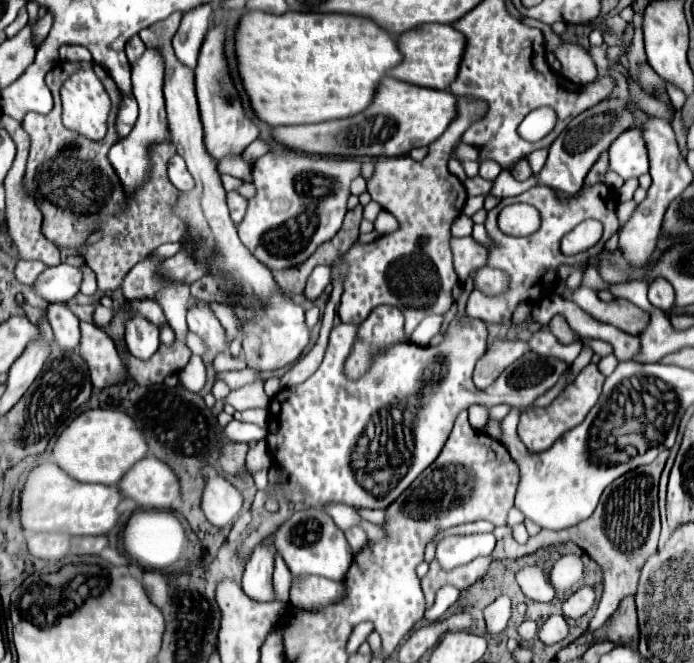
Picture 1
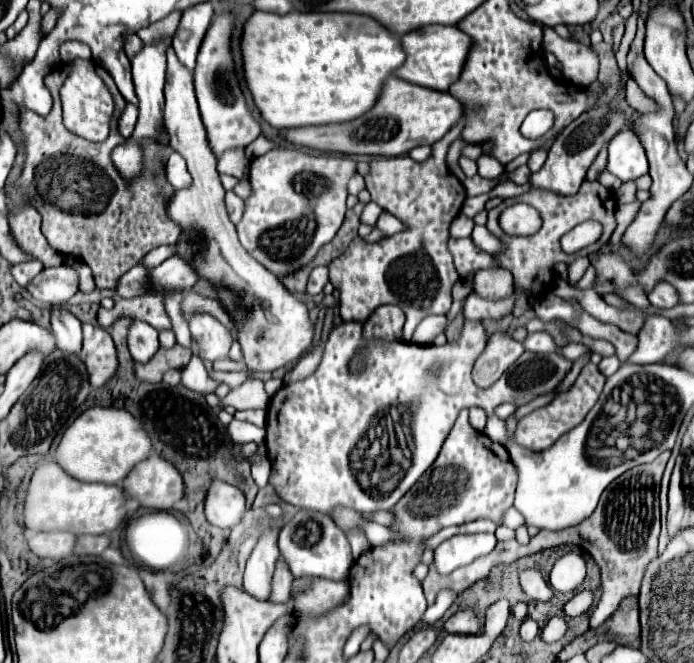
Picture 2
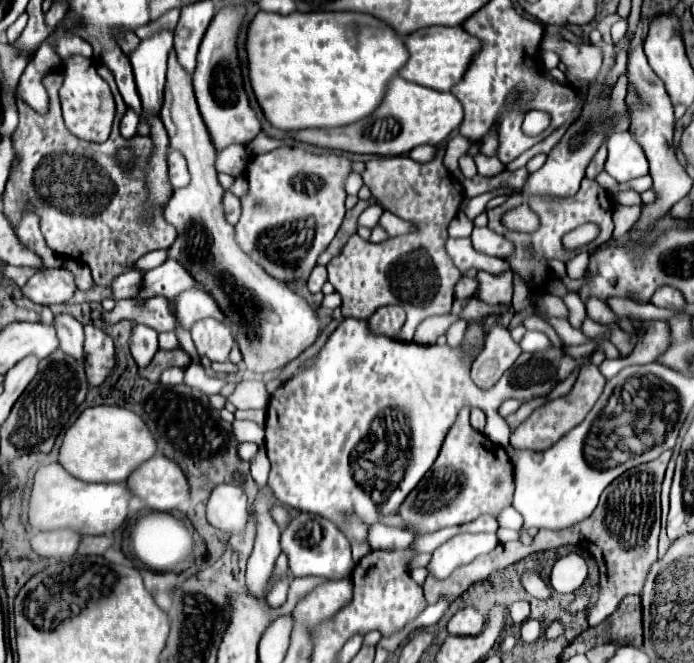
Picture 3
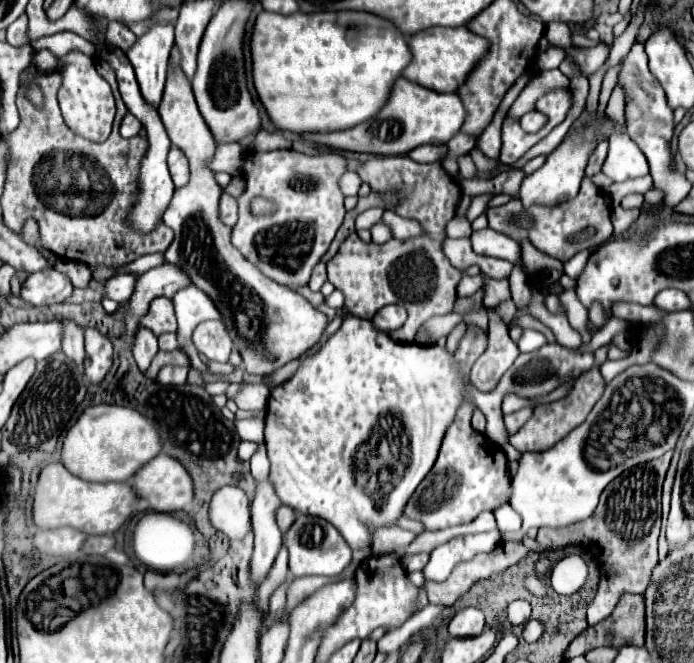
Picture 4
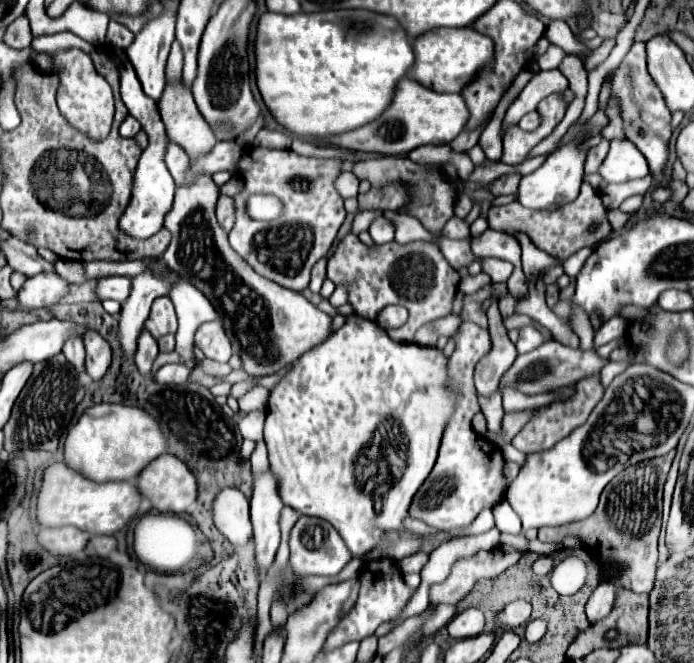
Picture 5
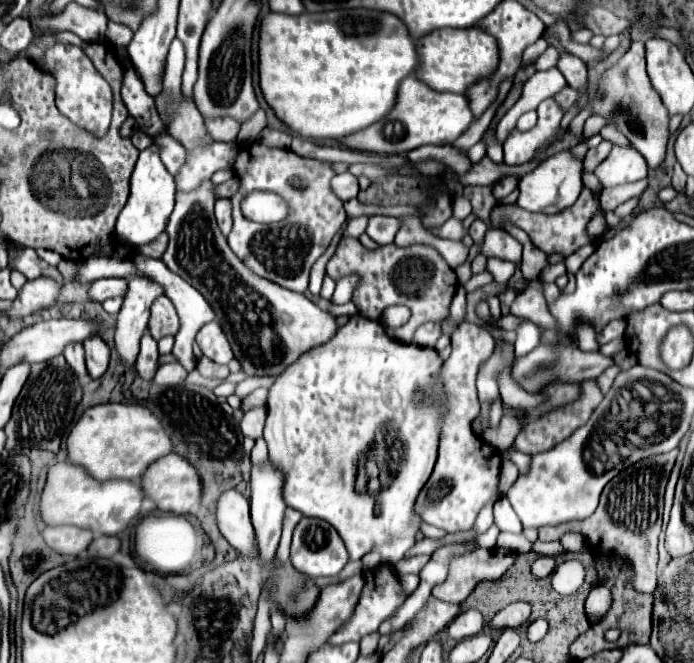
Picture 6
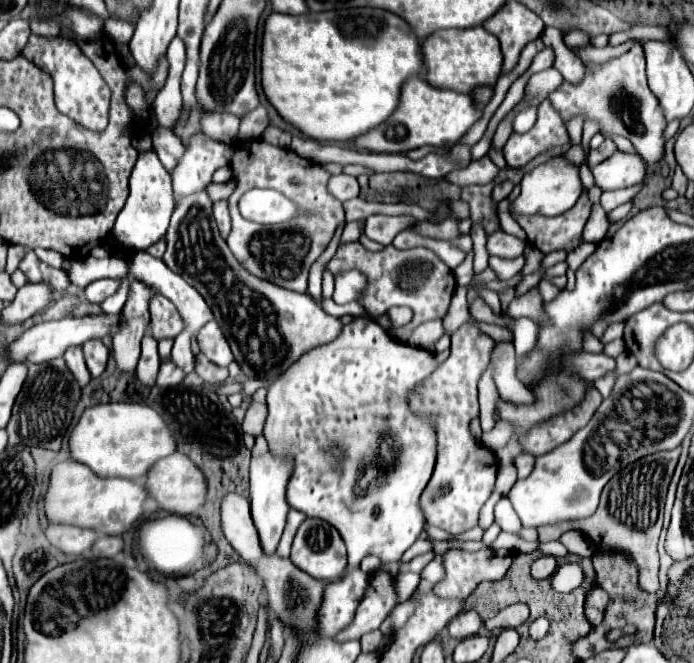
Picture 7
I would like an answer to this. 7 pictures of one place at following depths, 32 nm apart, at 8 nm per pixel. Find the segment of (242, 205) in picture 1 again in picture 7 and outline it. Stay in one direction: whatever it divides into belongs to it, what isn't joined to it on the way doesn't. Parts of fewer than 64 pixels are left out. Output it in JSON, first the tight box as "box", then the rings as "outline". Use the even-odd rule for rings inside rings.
{"box":[214,200,230,238],"outline":[[[218,200],[214,204],[214,218],[218,222],[222,238],[226,238],[228,232],[230,232],[230,212],[228,212],[228,202],[226,200]]]}

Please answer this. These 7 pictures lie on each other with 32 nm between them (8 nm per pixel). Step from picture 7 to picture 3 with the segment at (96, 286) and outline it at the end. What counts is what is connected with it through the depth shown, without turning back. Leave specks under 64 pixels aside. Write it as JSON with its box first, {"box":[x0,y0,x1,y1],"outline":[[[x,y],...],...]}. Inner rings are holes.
{"box":[110,268,144,300],"outline":[[[130,268],[128,272],[120,274],[110,286],[112,298],[116,298],[116,300],[134,298],[136,292],[140,292],[140,276],[144,276],[144,272],[140,272],[138,268]]]}

